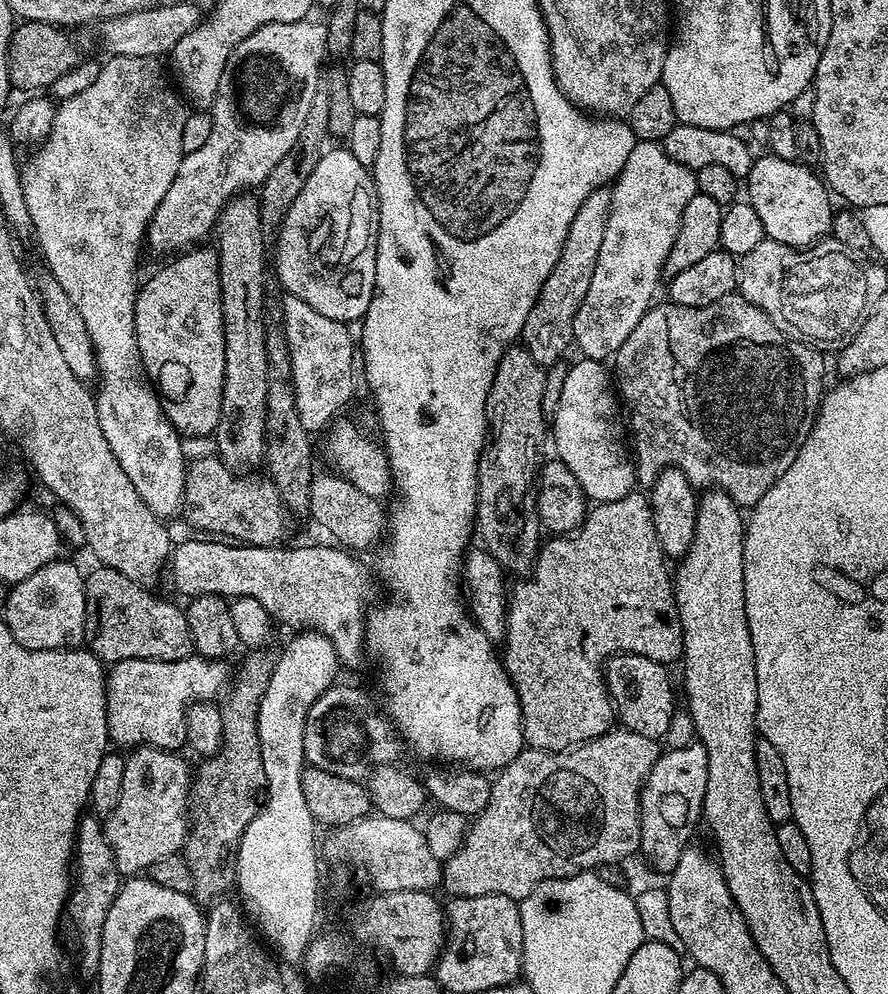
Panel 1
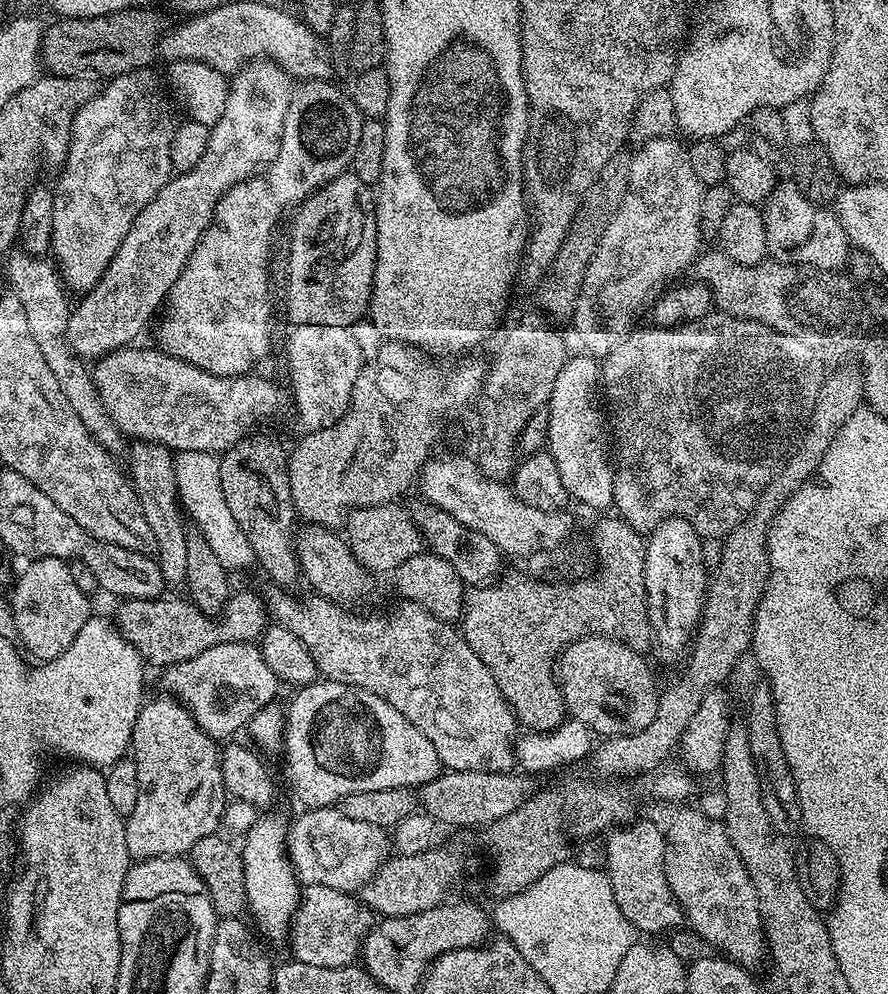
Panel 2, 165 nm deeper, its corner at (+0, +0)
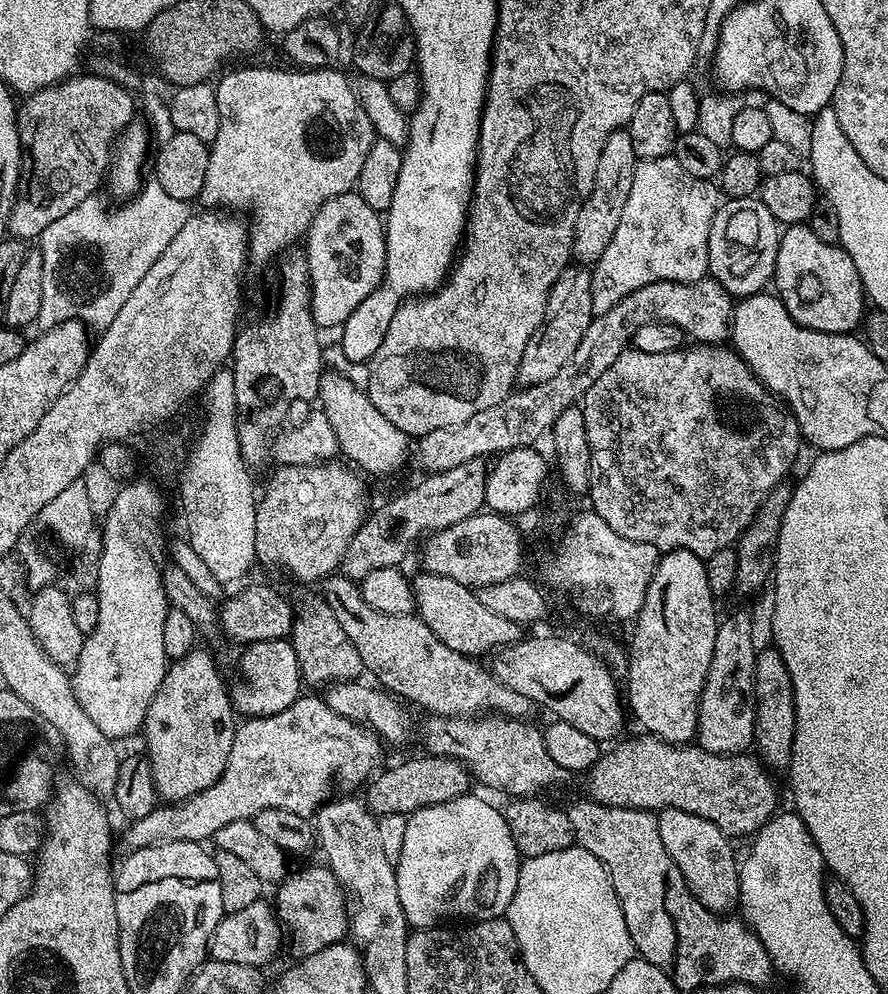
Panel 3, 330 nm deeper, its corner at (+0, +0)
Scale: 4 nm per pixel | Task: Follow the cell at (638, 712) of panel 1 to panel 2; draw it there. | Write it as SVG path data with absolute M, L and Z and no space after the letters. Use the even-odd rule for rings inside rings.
M587 636L581 640L576 640L569 644L558 657L558 679L560 681L560 692L564 696L564 706L567 715L571 719L587 724L592 729L597 737L607 738L610 736L629 736L635 732L646 730L646 726L650 726L650 722L654 722L654 714L658 714L660 709L661 693L656 692L656 680L652 677L652 672L648 669L648 664L644 661L645 657L641 653L634 651L630 646L626 646L617 640L610 640L607 636Z

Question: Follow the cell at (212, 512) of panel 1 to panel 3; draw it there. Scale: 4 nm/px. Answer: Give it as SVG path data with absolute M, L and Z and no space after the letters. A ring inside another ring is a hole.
M343 574L327 577L322 587L322 598L330 606L330 610L334 610L334 618L342 622L342 630L346 630L346 638L354 642L354 650L358 650L365 669L376 675L374 680L379 687L405 701L413 700L420 707L426 708L427 713L436 716L478 716L493 712L517 718L531 717L530 714L534 711L532 701L497 682L491 671L485 665L484 668L480 665L483 663L479 659L458 650L450 650L450 646L446 646L446 642L442 642L442 638L438 638L438 634L434 634L434 630L430 630L430 626L426 626L419 615L395 616L382 610L374 610L374 606L370 606L360 593L359 583Z

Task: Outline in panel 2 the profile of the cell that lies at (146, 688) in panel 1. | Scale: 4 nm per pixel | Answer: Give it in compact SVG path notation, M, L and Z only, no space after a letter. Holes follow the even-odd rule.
M252 642L210 646L210 650L202 650L198 658L167 665L163 672L163 691L179 700L202 731L217 742L235 737L232 735L239 728L240 731L247 729L254 714L277 699L278 681L274 670L266 666L266 658L262 658L259 647Z

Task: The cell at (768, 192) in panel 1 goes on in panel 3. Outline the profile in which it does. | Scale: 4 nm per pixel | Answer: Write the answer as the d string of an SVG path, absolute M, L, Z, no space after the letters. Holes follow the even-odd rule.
M807 223L787 225L780 233L774 292L804 328L855 333L866 315L866 293L858 270L839 244L822 242Z

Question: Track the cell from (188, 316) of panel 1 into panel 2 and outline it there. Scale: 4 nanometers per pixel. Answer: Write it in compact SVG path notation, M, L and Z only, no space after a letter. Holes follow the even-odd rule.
M306 80L299 85L298 103L294 114L284 123L278 154L263 170L249 180L238 182L216 203L212 225L202 234L198 246L190 254L182 274L168 291L159 317L160 329L155 343L165 356L185 360L190 366L206 370L215 376L247 376L255 364L260 364L272 348L272 283L270 265L276 227L284 215L300 207L313 192L334 178L345 175L352 167L354 150L362 135L365 116L354 106L351 95L336 82Z

